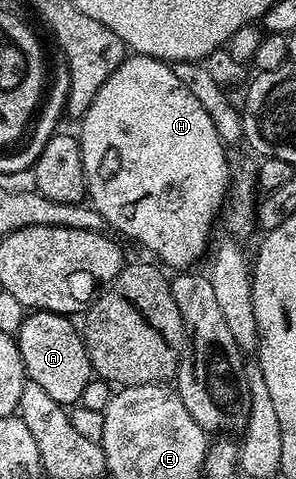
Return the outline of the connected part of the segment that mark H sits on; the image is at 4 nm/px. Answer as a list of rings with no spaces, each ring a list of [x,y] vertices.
[[[125,56],[114,75],[110,75],[110,79],[102,83],[98,95],[94,95],[79,125],[87,196],[92,208],[103,215],[109,226],[113,225],[118,232],[149,249],[161,266],[172,268],[172,271],[184,271],[195,266],[192,264],[204,252],[209,252],[208,240],[212,241],[214,237],[212,224],[220,208],[222,211],[226,205],[227,152],[206,108],[174,75],[171,64],[159,61],[157,57]]]

